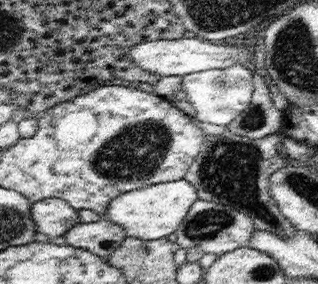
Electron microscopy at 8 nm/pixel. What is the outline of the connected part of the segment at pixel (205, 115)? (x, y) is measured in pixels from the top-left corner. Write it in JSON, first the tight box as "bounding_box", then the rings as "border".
{"bounding_box":[181,63,254,126],"border":[[[234,63],[221,69],[187,74],[181,78],[181,90],[186,93],[186,100],[194,107],[198,120],[226,126],[250,104],[254,90],[253,71],[243,64]]]}

